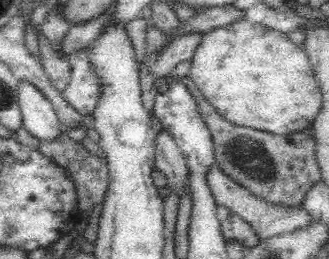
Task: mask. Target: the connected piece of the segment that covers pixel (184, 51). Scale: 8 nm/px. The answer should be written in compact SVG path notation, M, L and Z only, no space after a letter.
M186 32L174 39L167 47L163 47L162 55L151 65L152 76L161 81L177 64L191 60L196 47L202 42L206 32Z

